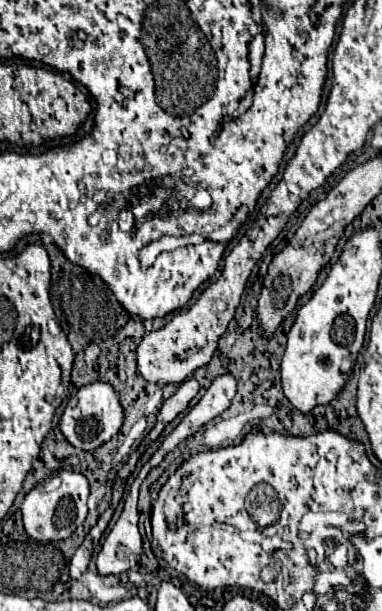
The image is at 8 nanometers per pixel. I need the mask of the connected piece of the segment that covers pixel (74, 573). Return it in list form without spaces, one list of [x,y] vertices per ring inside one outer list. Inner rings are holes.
[[[87,535],[85,541],[83,541],[83,543],[79,545],[79,549],[75,551],[71,563],[69,563],[69,575],[71,575],[71,579],[79,579],[81,573],[85,573],[91,557],[93,557],[93,541],[91,541],[91,537]]]

